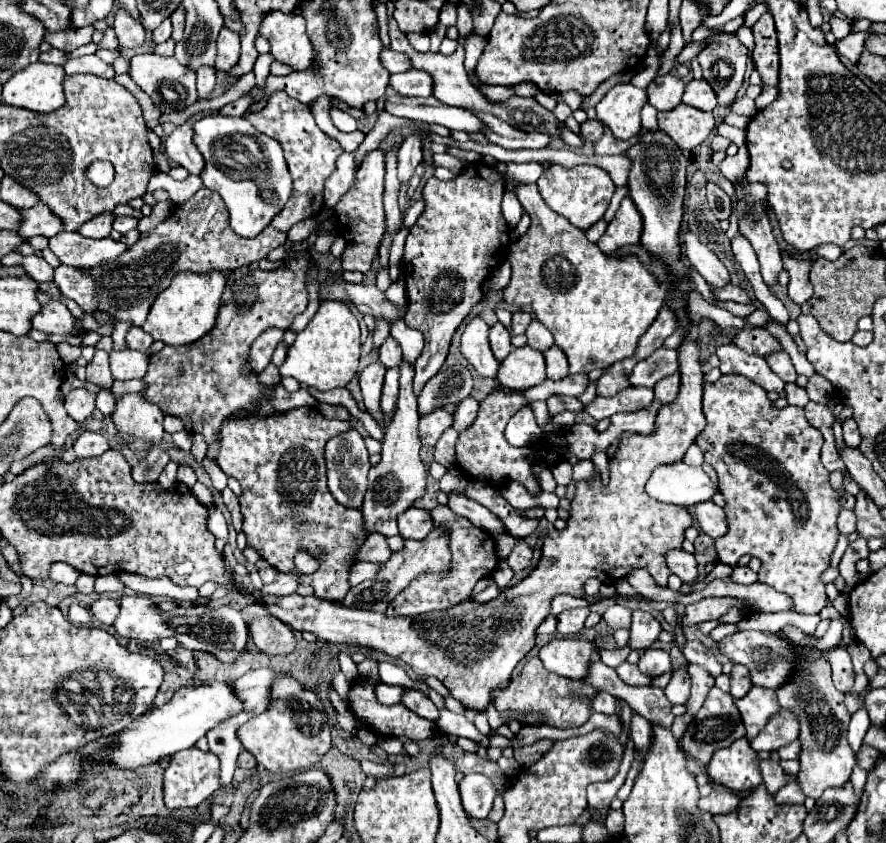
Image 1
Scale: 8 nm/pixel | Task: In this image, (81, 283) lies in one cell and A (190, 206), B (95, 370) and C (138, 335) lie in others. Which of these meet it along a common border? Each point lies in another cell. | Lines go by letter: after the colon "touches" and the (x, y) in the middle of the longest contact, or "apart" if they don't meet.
A: touches (97, 284)
B: apart
C: apart

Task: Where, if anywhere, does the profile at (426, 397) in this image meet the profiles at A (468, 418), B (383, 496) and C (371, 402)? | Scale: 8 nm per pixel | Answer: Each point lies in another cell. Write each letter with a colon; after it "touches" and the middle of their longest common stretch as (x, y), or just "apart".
A: touches (463, 399)
B: touches (417, 406)
C: apart

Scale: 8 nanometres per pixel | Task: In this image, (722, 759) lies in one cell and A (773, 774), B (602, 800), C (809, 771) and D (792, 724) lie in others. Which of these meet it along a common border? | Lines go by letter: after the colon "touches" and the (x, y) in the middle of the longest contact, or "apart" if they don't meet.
A: touches (760, 771)
B: apart
C: apart
D: touches (752, 747)

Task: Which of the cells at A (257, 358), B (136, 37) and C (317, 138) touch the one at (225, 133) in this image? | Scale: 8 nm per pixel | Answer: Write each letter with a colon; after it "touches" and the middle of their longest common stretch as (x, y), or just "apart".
A: apart
B: apart
C: touches (284, 159)

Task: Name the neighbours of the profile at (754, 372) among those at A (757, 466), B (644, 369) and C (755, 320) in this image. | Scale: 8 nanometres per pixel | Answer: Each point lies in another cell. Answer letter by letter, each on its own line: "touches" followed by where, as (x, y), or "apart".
A: touches (748, 378)
B: apart
C: apart

